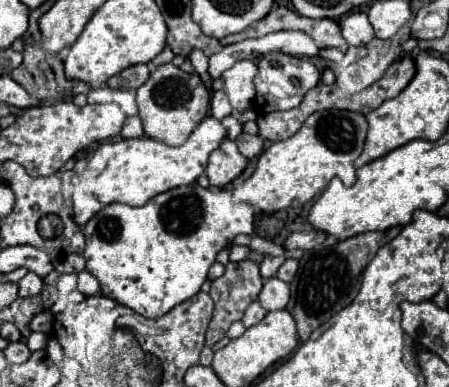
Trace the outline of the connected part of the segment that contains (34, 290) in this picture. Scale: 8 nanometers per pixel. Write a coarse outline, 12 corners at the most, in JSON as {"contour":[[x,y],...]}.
{"contour":[[35,272],[19,280],[19,296],[33,298],[41,292],[43,280]]}

